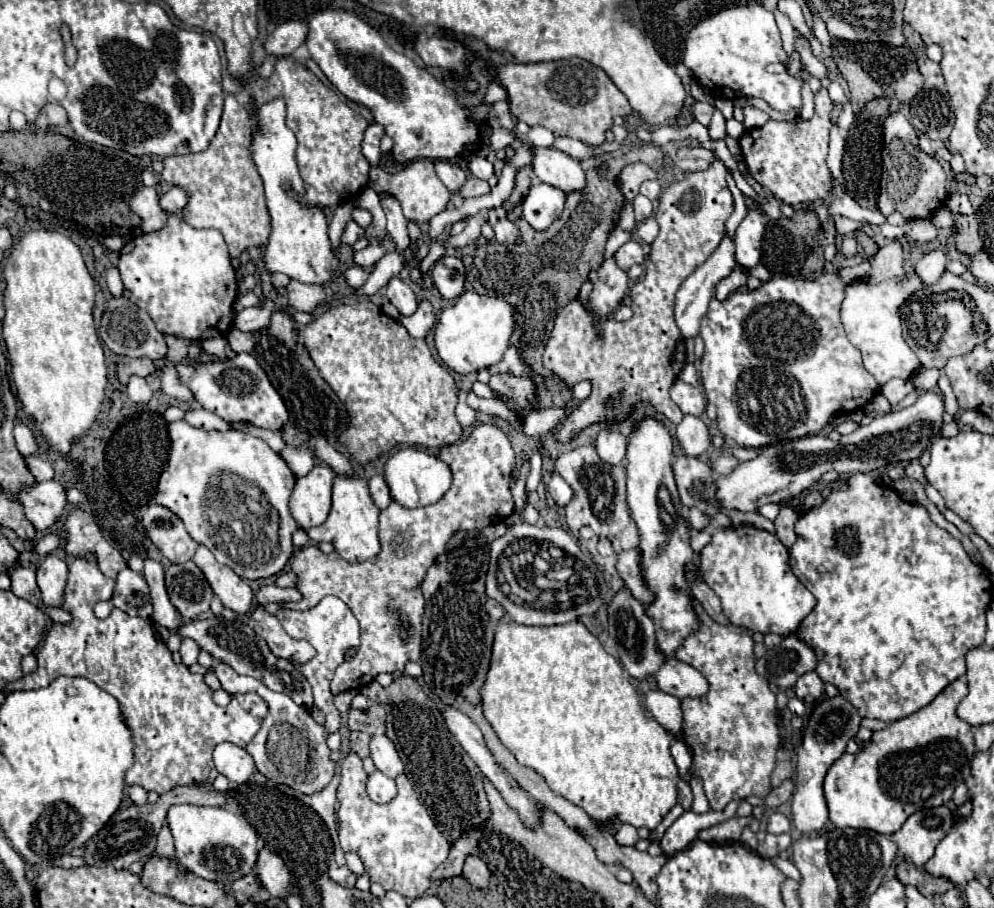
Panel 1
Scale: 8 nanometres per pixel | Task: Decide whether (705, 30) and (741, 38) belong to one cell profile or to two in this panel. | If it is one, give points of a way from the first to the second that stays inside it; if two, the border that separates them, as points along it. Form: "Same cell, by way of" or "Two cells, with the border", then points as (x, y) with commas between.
Same cell, by way of (725, 20)

